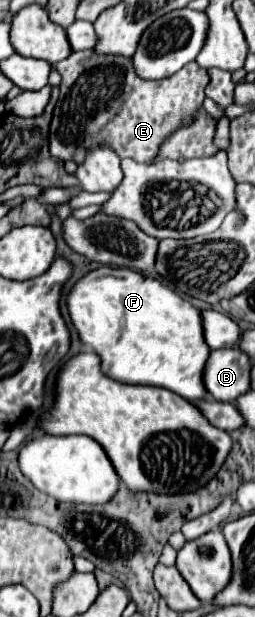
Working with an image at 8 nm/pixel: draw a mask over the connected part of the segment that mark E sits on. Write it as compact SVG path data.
M92 49L72 53L72 55L66 57L64 61L60 61L60 63L56 65L56 69L58 69L62 81L60 81L60 97L58 97L58 101L56 101L56 107L54 107L54 113L52 113L52 121L50 121L50 153L52 153L54 157L62 159L62 161L74 159L74 161L78 161L78 163L84 159L86 151L90 151L90 149L96 147L96 145L110 145L110 147L118 153L120 159L130 157L130 159L134 159L134 161L138 161L138 163L150 163L150 161L154 161L156 155L158 155L160 145L164 143L164 139L166 139L168 135L172 135L176 129L180 129L182 125L188 125L188 123L192 121L192 115L198 111L198 107L200 107L202 101L204 101L204 89L206 89L206 85L208 85L208 81L210 81L210 79L208 79L208 73L206 73L204 69L200 69L200 65L194 63L194 61L188 63L188 65L184 65L184 69L180 69L178 73L174 73L174 75L168 77L168 79L144 81L144 79L140 79L140 77L134 73L132 59L130 59L130 57L100 57L100 55L96 55Z

